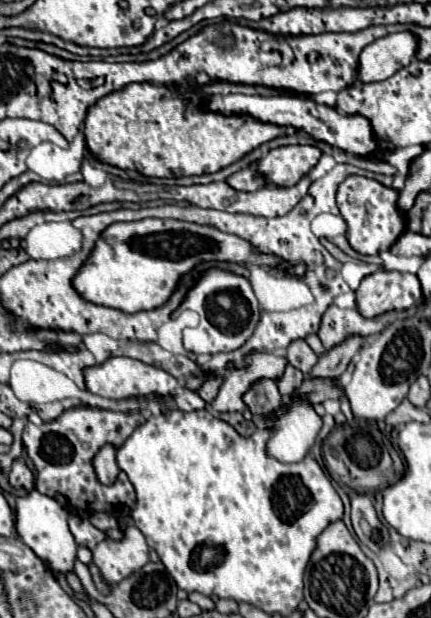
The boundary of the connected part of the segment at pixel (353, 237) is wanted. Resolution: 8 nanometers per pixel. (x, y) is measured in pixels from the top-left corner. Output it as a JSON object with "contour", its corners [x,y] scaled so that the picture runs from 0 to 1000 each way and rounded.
{"contour":[[[810,283],[782,306],[782,335],[805,358],[805,387],[814,400],[838,413],[870,413],[907,403],[921,383],[940,374],[940,345],[921,335],[926,309],[889,303],[879,293],[833,283]]]}

